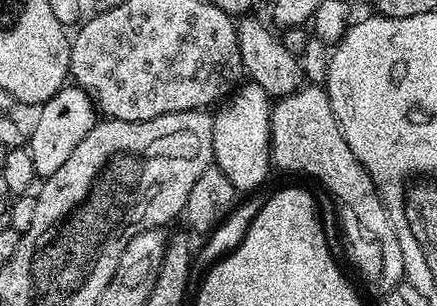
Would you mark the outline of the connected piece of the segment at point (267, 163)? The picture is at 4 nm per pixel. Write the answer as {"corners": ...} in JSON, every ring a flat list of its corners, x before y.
{"corners":[[254,82,242,83,236,87,226,102,214,113,212,146,214,163,224,175,235,184,239,192,259,187,267,178,272,167,270,152,270,116,272,103]]}

